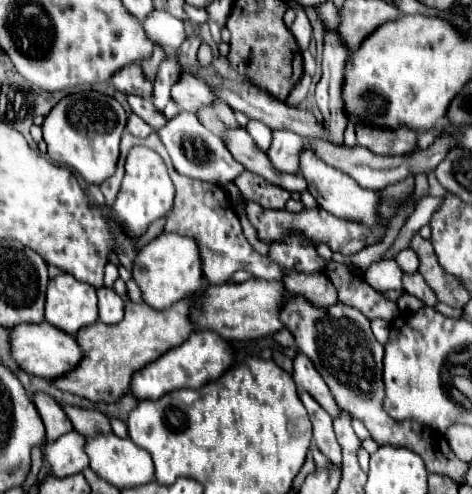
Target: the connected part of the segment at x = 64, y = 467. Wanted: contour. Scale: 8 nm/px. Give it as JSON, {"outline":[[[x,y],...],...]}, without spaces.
{"outline":[[[76,430],[60,436],[56,442],[46,444],[46,460],[52,466],[54,476],[70,476],[88,468],[90,458],[82,448],[82,434]]]}

